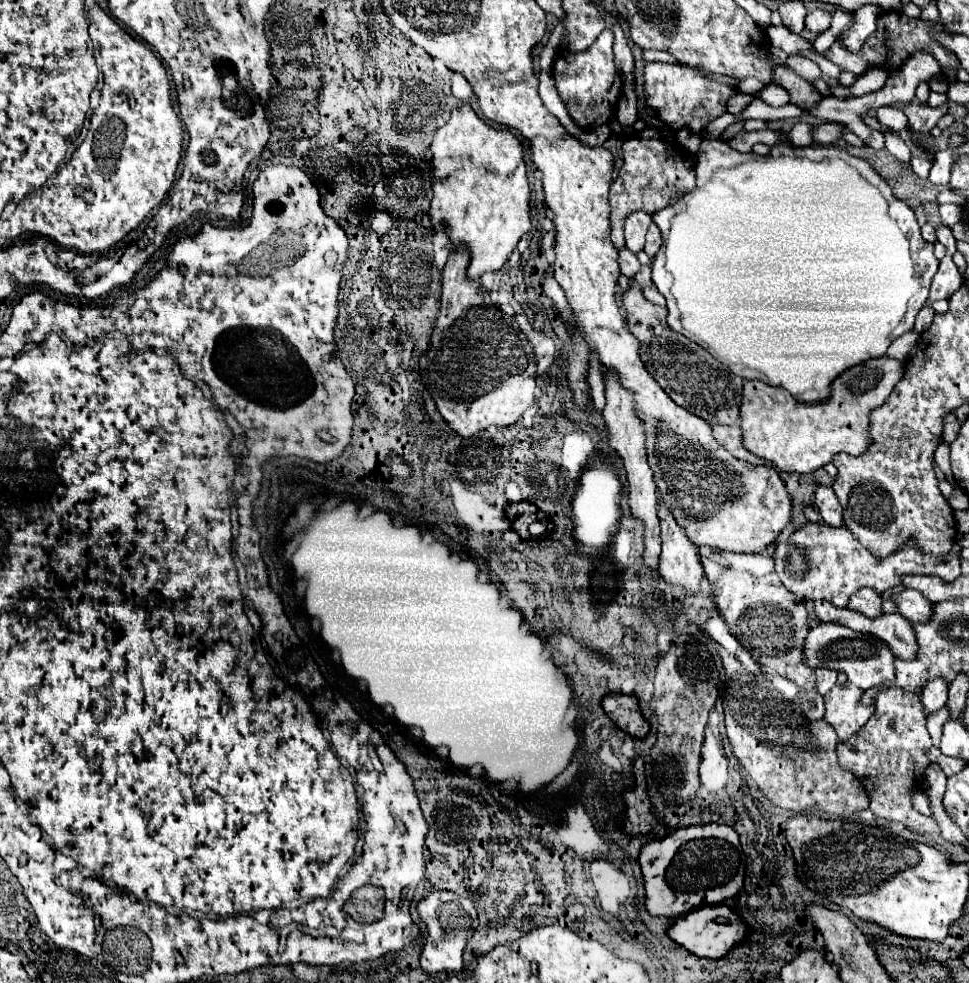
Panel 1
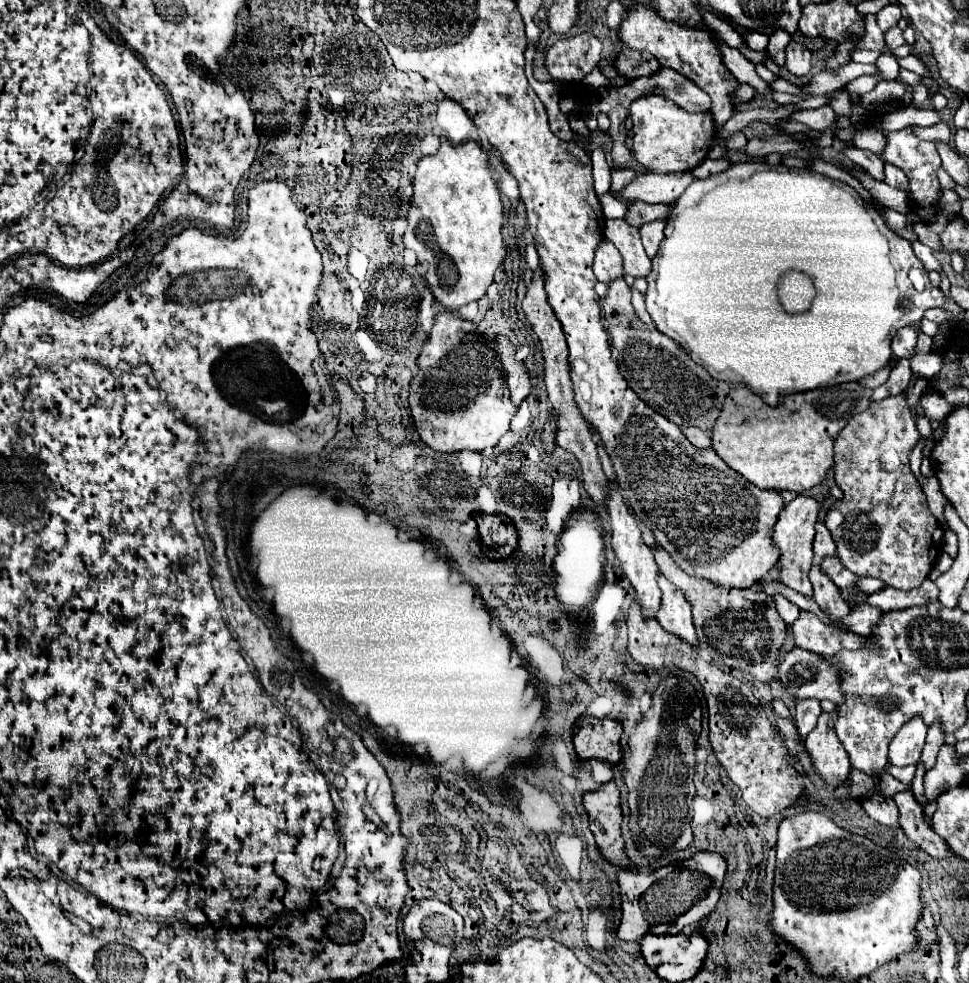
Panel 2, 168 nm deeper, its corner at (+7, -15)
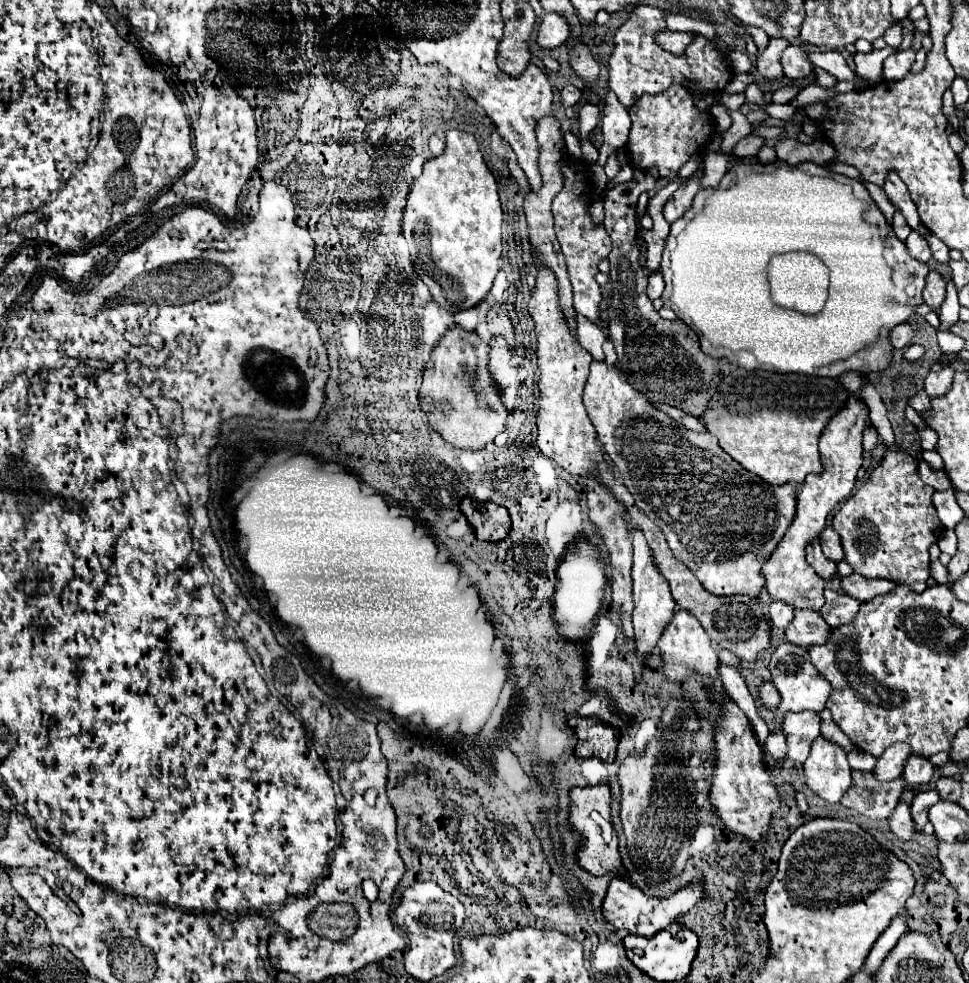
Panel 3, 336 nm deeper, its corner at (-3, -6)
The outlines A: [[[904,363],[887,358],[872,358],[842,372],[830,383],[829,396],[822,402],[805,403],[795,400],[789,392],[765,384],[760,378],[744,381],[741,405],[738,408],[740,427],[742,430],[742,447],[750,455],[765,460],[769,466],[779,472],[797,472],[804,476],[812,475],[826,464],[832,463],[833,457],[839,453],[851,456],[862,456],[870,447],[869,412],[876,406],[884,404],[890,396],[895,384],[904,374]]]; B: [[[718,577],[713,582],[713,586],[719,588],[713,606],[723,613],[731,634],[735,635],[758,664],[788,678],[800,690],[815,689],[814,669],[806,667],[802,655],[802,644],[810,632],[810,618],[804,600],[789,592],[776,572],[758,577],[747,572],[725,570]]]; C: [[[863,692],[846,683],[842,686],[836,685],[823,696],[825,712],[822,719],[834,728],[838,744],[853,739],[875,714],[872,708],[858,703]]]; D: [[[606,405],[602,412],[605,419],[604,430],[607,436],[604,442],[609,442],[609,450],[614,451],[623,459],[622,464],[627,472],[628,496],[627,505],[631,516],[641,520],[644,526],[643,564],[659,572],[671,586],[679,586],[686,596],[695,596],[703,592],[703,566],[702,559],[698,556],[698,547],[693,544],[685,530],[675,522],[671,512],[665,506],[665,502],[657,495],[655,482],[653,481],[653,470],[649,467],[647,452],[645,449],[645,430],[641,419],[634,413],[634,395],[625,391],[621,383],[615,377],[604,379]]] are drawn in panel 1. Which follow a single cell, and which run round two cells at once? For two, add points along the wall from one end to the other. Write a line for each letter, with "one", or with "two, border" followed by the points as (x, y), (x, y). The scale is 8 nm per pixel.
A: one
B: one
C: one
D: two, border (658, 497), (657, 516), (661, 547), (658, 571)

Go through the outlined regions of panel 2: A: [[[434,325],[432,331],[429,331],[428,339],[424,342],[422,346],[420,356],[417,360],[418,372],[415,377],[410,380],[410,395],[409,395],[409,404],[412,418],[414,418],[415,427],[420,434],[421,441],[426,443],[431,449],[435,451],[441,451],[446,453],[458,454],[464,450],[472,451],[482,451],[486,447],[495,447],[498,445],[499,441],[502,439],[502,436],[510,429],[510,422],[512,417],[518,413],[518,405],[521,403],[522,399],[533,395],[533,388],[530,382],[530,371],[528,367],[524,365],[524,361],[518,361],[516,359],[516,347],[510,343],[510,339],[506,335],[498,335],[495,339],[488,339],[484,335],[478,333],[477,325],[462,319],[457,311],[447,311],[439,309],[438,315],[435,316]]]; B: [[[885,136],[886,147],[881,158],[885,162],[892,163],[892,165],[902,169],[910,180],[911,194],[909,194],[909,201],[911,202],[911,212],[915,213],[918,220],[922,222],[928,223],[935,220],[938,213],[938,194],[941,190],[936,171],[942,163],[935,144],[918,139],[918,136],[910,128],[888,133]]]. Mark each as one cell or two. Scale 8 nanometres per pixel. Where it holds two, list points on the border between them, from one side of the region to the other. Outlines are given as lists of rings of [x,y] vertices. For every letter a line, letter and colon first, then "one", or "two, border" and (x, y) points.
A: two, border (495, 339), (498, 357), (506, 373), (506, 385), (511, 400), (517, 406)
B: one

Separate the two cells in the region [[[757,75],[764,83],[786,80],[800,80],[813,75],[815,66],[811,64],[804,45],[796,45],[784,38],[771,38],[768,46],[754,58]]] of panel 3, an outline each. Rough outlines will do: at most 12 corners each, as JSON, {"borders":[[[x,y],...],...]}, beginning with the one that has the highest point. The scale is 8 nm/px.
{"borders":[[[771,38],[754,58],[764,83],[784,80],[780,58],[790,43]],[[790,43],[780,58],[786,82],[813,75],[804,45]]]}

